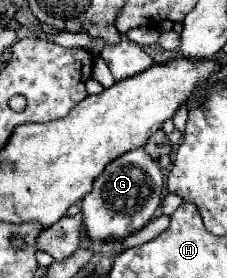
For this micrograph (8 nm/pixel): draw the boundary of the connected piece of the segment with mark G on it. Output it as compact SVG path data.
M140 147L120 155L104 173L94 181L94 189L82 199L82 213L88 237L92 241L104 241L106 237L122 239L142 229L160 205L164 179L158 163Z

